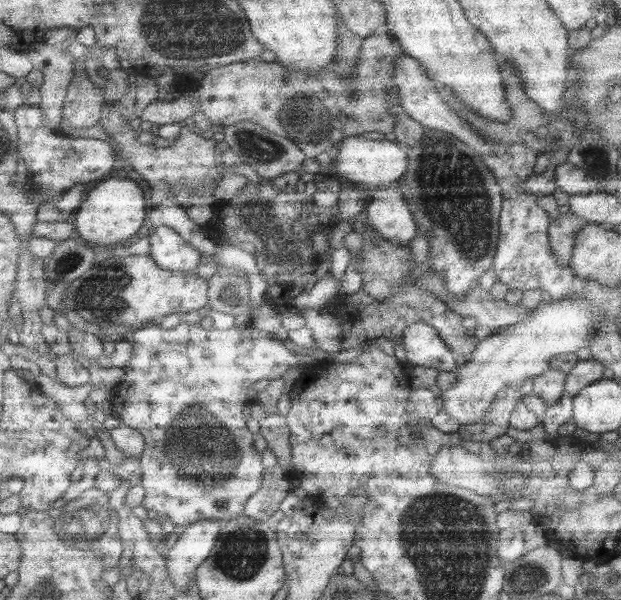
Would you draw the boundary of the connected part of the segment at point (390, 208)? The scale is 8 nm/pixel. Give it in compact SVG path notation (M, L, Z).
M397 187L387 191L371 191L373 201L365 209L367 225L393 245L409 247L419 237L419 225L409 201L405 201L405 193L395 189Z

